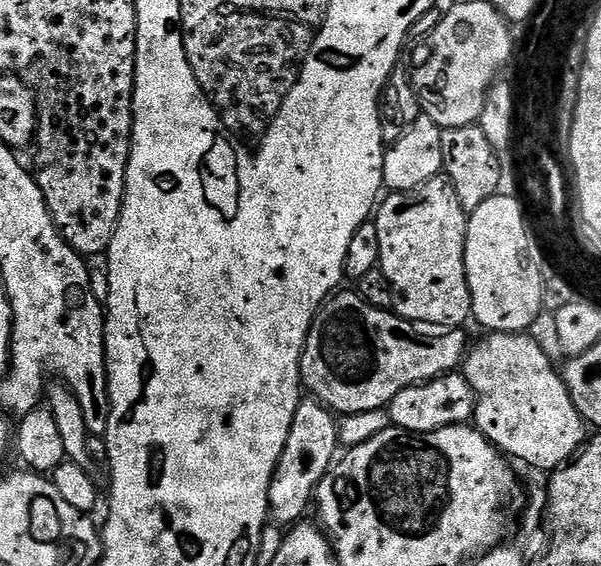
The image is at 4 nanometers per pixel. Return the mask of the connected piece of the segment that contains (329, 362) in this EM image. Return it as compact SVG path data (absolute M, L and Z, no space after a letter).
M354 290L345 291L332 295L315 314L301 357L302 386L306 390L308 387L312 391L308 392L332 412L344 417L390 408L393 397L397 397L401 389L452 374L462 364L469 350L466 330L447 329L442 333L431 333L435 335L422 335L416 324L402 319L394 310L382 311L369 305Z

